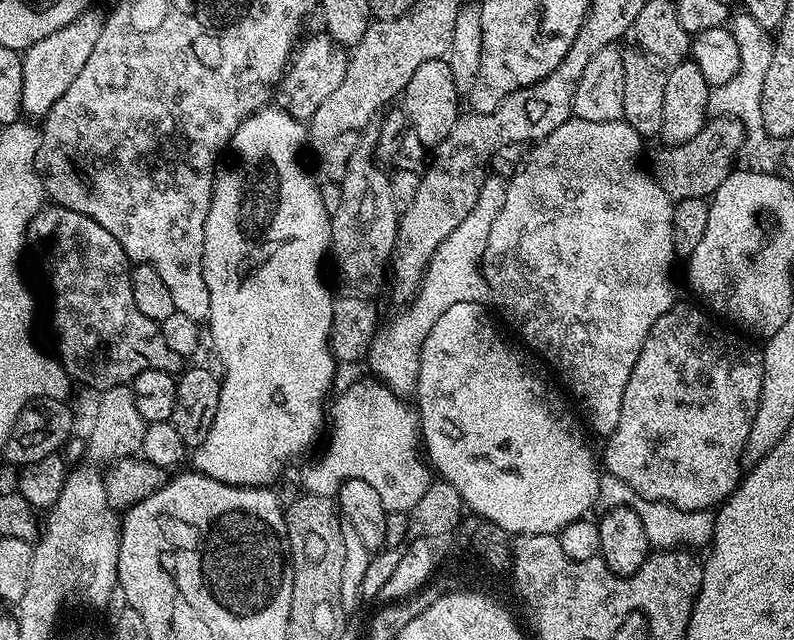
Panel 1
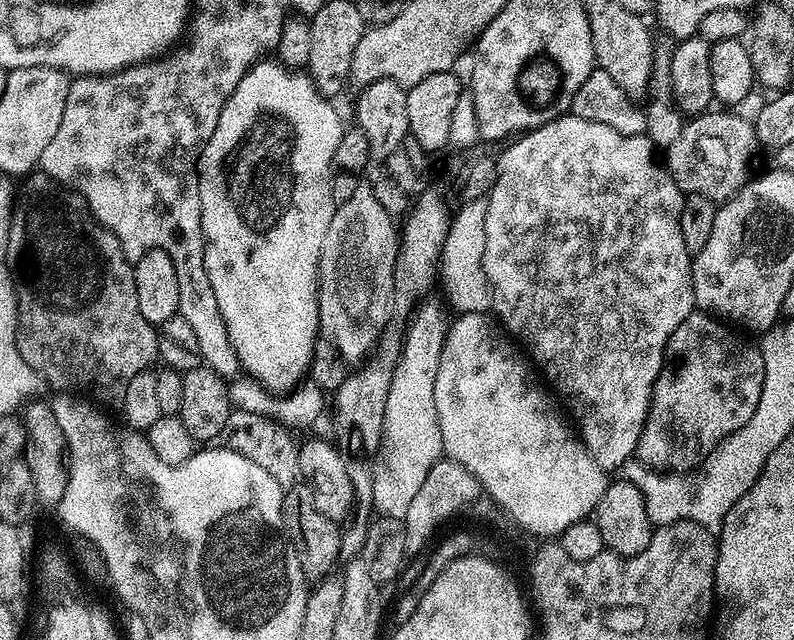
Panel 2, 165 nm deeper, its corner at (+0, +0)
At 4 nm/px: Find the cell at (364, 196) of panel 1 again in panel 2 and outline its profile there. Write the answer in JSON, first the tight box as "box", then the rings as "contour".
{"box":[316,183,399,365],"contour":[[[357,183],[354,195],[338,205],[334,218],[330,218],[330,230],[326,230],[326,242],[322,242],[316,290],[320,332],[323,339],[333,344],[345,365],[359,365],[369,355],[367,352],[379,345],[380,335],[389,327],[388,316],[392,312],[394,270],[399,249],[397,221],[382,210],[378,198],[374,198],[371,183]]]}

